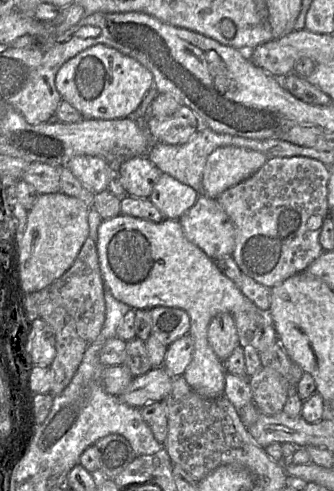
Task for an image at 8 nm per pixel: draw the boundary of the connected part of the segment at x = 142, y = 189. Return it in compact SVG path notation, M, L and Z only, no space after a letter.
M147 156L130 158L117 168L126 195L137 198L149 198L163 173Z

